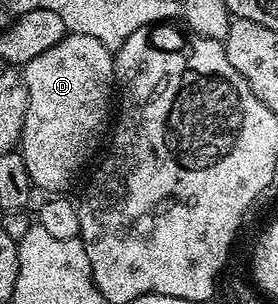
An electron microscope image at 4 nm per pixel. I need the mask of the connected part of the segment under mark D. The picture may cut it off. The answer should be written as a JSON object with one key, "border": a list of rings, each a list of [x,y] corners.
{"border":[[[77,32],[65,34],[62,42],[58,42],[58,46],[50,46],[50,50],[38,54],[38,58],[30,58],[28,64],[23,65],[22,75],[24,85],[26,86],[26,118],[22,122],[22,134],[20,135],[20,143],[18,150],[22,154],[22,158],[26,162],[26,170],[30,170],[30,178],[32,179],[33,189],[40,188],[44,194],[60,194],[65,191],[64,187],[71,182],[76,176],[76,171],[87,162],[92,156],[92,151],[100,144],[100,135],[104,132],[104,123],[109,123],[110,112],[108,116],[108,103],[114,100],[114,85],[116,83],[116,62],[114,59],[113,49],[102,46],[102,42],[98,42],[98,38],[90,38],[86,34],[78,34]]]}

